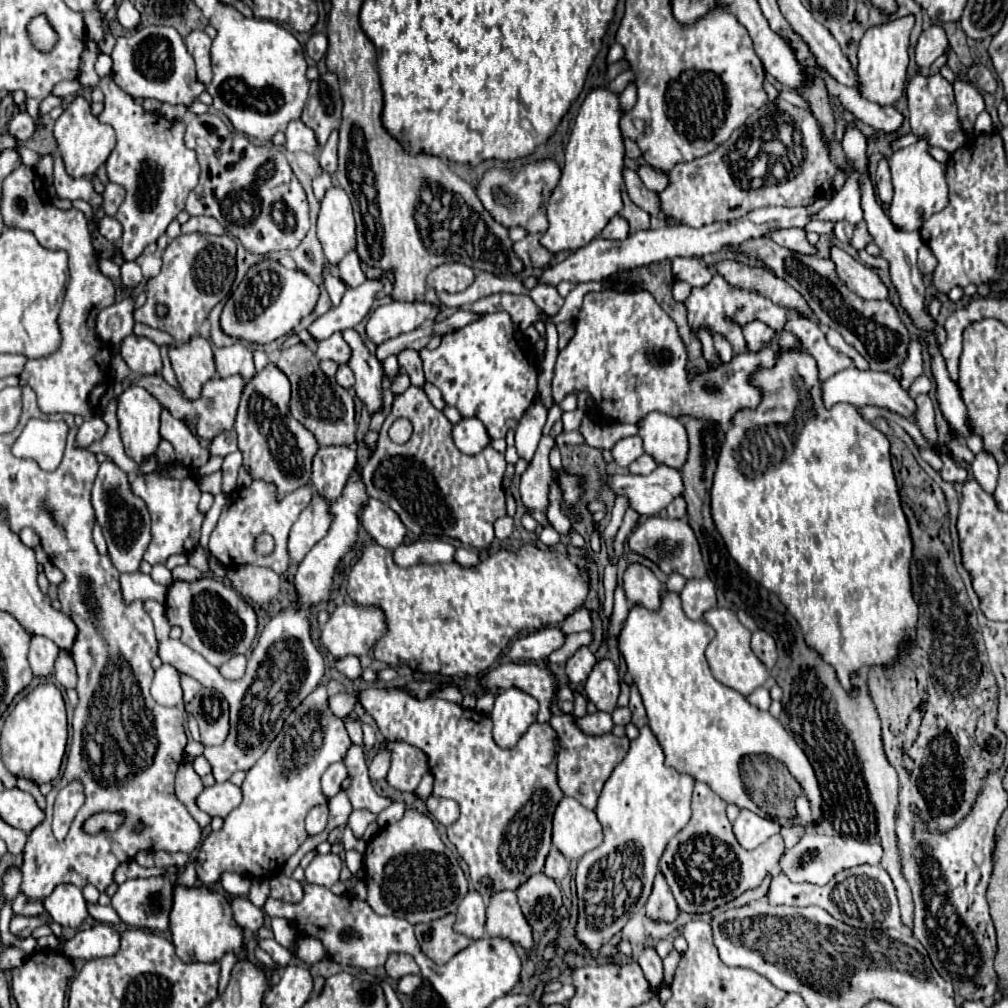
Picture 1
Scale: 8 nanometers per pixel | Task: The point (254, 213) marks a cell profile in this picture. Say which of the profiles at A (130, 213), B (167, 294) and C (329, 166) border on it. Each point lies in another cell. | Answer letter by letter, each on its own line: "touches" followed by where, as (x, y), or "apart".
A: touches (196, 156)
B: touches (232, 237)
C: apart

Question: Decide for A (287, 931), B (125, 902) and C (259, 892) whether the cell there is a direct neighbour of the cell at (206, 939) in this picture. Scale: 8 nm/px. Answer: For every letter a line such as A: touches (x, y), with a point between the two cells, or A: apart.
A: apart
B: touches (171, 907)
C: apart

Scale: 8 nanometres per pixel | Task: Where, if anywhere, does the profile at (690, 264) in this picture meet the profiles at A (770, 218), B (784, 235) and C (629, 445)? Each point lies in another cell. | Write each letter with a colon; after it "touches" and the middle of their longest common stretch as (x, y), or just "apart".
A: touches (687, 256)
B: apart
C: apart

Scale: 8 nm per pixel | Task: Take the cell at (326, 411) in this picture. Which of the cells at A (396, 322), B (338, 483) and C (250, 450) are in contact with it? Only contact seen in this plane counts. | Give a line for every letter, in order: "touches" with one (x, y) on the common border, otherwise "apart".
A: apart
B: touches (334, 444)
C: touches (289, 404)

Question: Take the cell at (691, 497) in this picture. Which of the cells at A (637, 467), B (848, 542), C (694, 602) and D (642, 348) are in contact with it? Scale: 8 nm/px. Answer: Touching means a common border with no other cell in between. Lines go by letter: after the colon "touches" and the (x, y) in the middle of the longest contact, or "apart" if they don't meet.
A: apart
B: touches (768, 589)
C: touches (712, 581)
D: touches (703, 419)

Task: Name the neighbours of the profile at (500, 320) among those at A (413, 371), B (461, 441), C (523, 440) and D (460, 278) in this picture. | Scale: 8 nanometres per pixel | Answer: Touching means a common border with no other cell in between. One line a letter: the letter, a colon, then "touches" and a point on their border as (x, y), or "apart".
A: touches (422, 366)
B: touches (481, 423)
C: touches (524, 413)
D: apart

